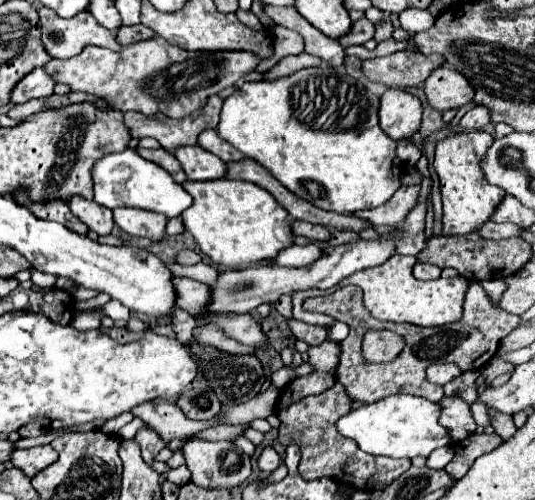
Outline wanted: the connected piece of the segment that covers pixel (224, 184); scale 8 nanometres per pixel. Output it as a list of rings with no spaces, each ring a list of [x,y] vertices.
[[[222,177],[218,181],[184,181],[182,187],[194,199],[180,215],[182,223],[200,251],[214,263],[234,269],[262,259],[274,259],[280,249],[292,245],[288,213],[256,183]]]

